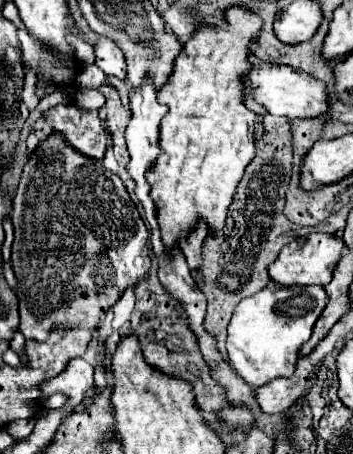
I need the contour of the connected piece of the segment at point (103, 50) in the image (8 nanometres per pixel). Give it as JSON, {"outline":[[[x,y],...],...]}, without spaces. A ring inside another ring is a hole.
{"outline":[[[98,37],[94,51],[96,51],[96,65],[106,75],[112,75],[112,77],[118,77],[120,81],[126,81],[126,59],[124,59],[124,53],[116,47],[116,43],[108,41],[106,37]]]}

